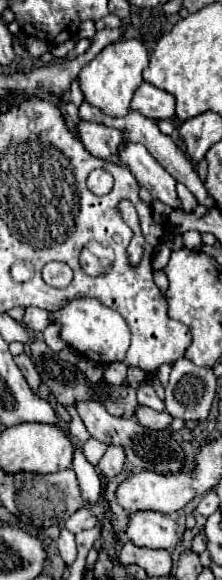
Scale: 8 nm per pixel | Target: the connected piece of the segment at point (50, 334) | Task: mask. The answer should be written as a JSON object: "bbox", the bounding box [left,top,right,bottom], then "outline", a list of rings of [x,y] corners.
{"bbox":[43,322,65,352],"outline":[[[57,322],[57,324],[49,324],[49,326],[45,328],[45,332],[43,332],[45,344],[47,344],[53,352],[59,352],[59,350],[65,348],[65,342],[59,338],[59,330],[61,330],[61,324]]]}

